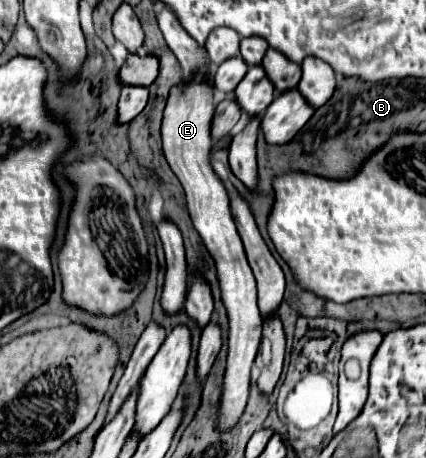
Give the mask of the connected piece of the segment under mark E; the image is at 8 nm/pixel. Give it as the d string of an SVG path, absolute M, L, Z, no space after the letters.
M177 86L173 90L173 98L169 98L163 118L163 152L165 158L175 172L175 176L181 180L185 194L187 194L187 206L193 220L195 230L201 234L209 254L215 260L219 284L223 302L227 306L229 314L229 356L227 356L227 372L225 372L225 388L221 396L221 410L219 410L219 424L217 428L221 432L231 430L233 424L237 424L239 416L245 410L247 396L249 396L249 378L251 378L251 366L257 356L259 340L261 340L261 314L257 308L257 288L255 278L251 272L251 266L245 258L245 250L241 244L241 238L237 234L231 210L229 210L229 196L215 174L211 166L211 118L215 110L215 92L213 86Z

